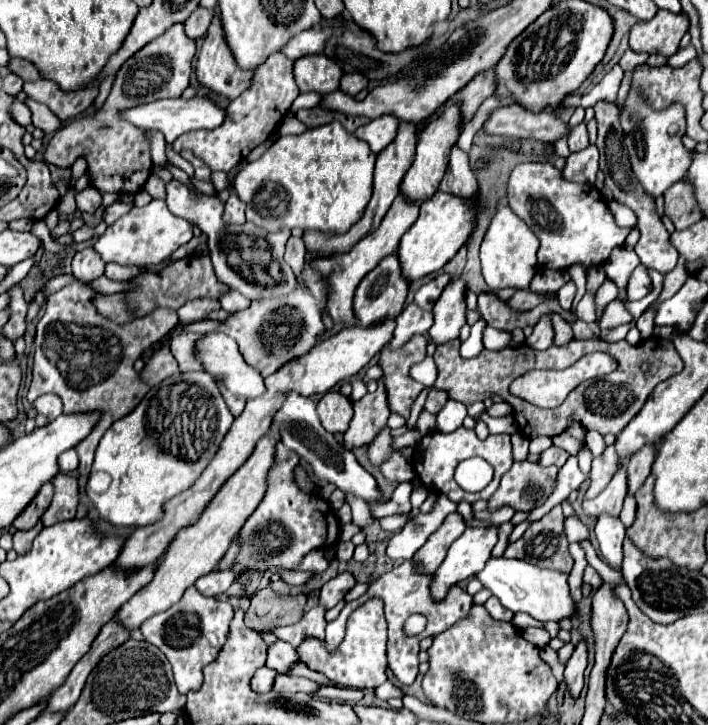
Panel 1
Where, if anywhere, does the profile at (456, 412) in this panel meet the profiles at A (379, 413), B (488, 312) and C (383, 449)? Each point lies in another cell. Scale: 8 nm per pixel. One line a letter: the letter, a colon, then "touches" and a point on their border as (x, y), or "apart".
A: apart
B: apart
C: apart

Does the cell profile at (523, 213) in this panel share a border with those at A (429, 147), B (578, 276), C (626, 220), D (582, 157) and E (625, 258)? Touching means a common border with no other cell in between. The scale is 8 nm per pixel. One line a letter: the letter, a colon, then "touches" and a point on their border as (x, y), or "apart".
A: apart
B: touches (580, 266)
C: touches (614, 218)
D: touches (574, 181)
E: touches (610, 254)

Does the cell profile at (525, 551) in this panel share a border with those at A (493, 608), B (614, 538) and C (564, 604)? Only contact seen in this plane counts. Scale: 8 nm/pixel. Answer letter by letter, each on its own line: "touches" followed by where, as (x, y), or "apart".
A: apart
B: apart
C: touches (535, 564)

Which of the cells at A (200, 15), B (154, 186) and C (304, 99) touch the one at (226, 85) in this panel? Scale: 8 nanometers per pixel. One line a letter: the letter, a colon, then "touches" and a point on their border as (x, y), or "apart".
A: touches (211, 18)
B: apart
C: apart

